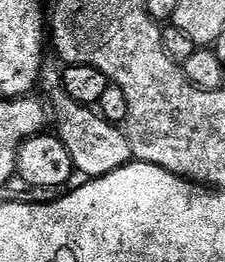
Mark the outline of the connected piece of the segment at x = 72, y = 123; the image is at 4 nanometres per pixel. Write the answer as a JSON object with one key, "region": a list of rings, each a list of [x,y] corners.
{"region":[[[43,67],[40,75],[40,88],[50,92],[49,103],[52,105],[52,116],[58,119],[56,134],[68,146],[68,154],[72,154],[72,162],[83,177],[93,178],[103,176],[114,168],[120,168],[123,164],[131,163],[134,151],[130,145],[130,139],[126,137],[125,131],[117,124],[109,124],[93,107],[77,104],[72,97],[63,92],[62,73],[56,67]]]}

